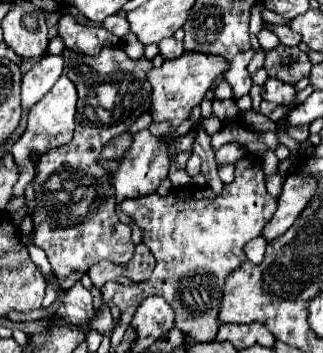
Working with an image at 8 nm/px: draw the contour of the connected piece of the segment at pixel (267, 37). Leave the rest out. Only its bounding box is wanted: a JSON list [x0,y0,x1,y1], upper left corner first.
[257,28,279,52]

